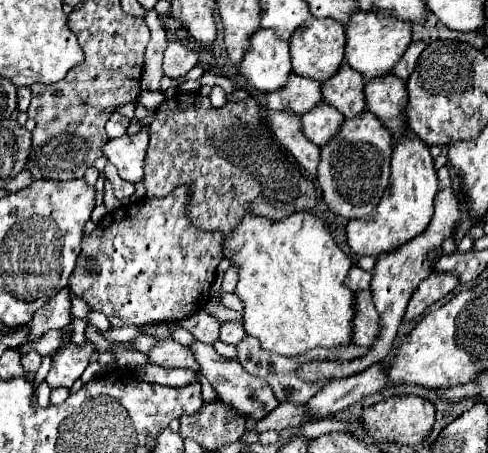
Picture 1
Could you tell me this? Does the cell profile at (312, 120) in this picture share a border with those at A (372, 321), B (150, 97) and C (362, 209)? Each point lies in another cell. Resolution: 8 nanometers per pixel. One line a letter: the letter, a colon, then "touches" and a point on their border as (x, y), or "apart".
A: apart
B: apart
C: touches (335, 133)

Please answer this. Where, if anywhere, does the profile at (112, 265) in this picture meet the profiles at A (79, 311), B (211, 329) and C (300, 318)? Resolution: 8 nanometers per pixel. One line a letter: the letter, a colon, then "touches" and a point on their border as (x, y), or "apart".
A: touches (83, 300)
B: touches (191, 314)
C: touches (222, 246)

